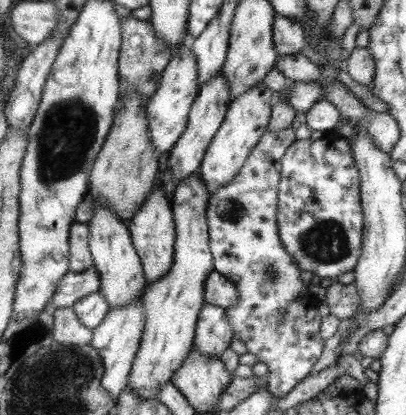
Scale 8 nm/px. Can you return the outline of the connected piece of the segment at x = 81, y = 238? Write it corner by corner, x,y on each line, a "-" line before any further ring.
71,223
68,230
68,270
81,272
92,266
88,249
89,229
86,223

